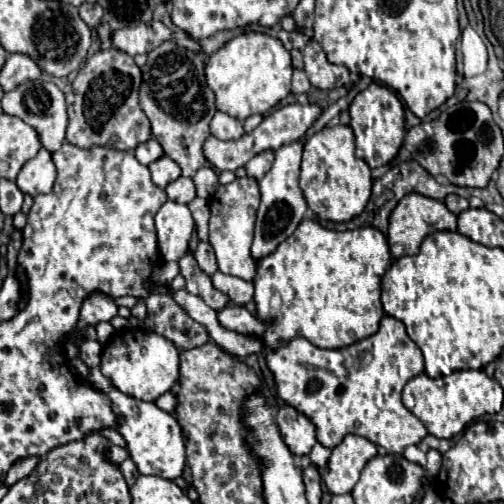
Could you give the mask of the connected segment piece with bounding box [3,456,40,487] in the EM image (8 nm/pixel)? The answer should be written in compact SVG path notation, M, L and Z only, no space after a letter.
M30 456L18 460L9 469L3 484L5 484L7 487L11 487L20 479L27 477L30 475L30 473L32 473L34 467L36 467L39 461L40 457L38 456Z

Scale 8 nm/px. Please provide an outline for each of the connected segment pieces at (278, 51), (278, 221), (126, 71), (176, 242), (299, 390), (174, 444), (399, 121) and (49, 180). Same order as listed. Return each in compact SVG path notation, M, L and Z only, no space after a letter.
M256 31L236 35L224 43L208 57L204 67L208 87L212 87L216 95L216 109L236 119L246 119L254 113L264 115L278 105L290 93L292 71L290 51L286 51L282 41Z
M296 141L292 145L284 145L276 149L276 161L272 169L260 179L260 191L262 201L256 213L256 229L254 229L254 243L252 243L252 257L256 261L268 257L276 247L288 239L294 229L300 225L300 221L306 217L308 205L306 199L298 187L298 175L300 175L300 157L302 157L302 143Z
M108 49L92 55L72 81L72 89L66 95L70 117L66 139L78 147L106 145L128 151L148 141L152 137L150 123L138 105L140 81L140 69L128 53Z
M166 201L156 213L158 249L166 261L178 261L188 251L194 219L188 205Z
M384 315L380 321L380 329L366 337L360 339L344 349L320 349L304 337L296 337L288 341L284 347L264 347L266 355L266 365L274 375L276 391L280 399L284 399L290 407L294 407L298 413L306 415L314 427L316 427L316 439L324 447L336 447L348 433L362 435L370 439L374 445L384 447L388 453L402 453L404 447L408 445L418 445L426 435L426 427L418 417L414 417L400 399L402 387L406 385L408 379L420 375L424 371L424 357L416 343L408 337L404 323L398 319L392 319L390 315Z
M84 337L84 343L80 343L78 357L92 369L92 385L110 397L116 415L120 415L118 431L126 439L130 457L138 465L138 471L142 475L158 475L164 479L178 479L182 475L182 471L186 469L186 439L184 439L182 427L170 413L158 409L154 403L138 401L138 399L124 395L122 391L116 391L116 387L112 387L112 381L100 373L100 349L102 347L98 341Z
M372 83L368 89L354 97L350 105L350 119L350 127L356 135L356 155L364 159L370 169L388 165L396 157L404 139L404 107L396 93Z
M40 149L36 157L26 161L16 179L20 191L32 197L52 191L54 181L56 181L56 167L52 161L52 153L46 149Z

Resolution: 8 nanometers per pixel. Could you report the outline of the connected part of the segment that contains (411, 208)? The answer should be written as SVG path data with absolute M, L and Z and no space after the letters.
M404 195L400 203L394 207L390 215L390 227L388 227L388 245L394 259L400 259L404 255L416 255L420 251L420 243L426 235L434 231L456 231L456 215L436 199L428 199L424 195Z

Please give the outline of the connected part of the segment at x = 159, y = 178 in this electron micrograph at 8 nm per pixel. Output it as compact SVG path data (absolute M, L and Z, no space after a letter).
M162 155L156 163L150 163L148 165L150 173L152 173L152 181L158 185L158 187L166 187L170 181L178 179L180 177L180 167L166 155Z

